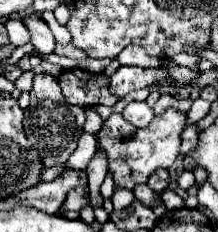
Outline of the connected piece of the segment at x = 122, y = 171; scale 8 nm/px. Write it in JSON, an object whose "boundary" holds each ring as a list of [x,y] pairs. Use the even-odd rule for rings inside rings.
{"boundary":[[[167,107],[161,115],[155,115],[145,129],[131,129],[129,121],[125,121],[117,113],[105,119],[101,131],[97,133],[99,137],[97,147],[105,149],[105,153],[109,155],[109,169],[113,171],[115,185],[133,189],[137,183],[145,183],[157,167],[171,167],[173,161],[179,157],[181,133],[185,125],[187,125],[187,113],[175,107]]]}

